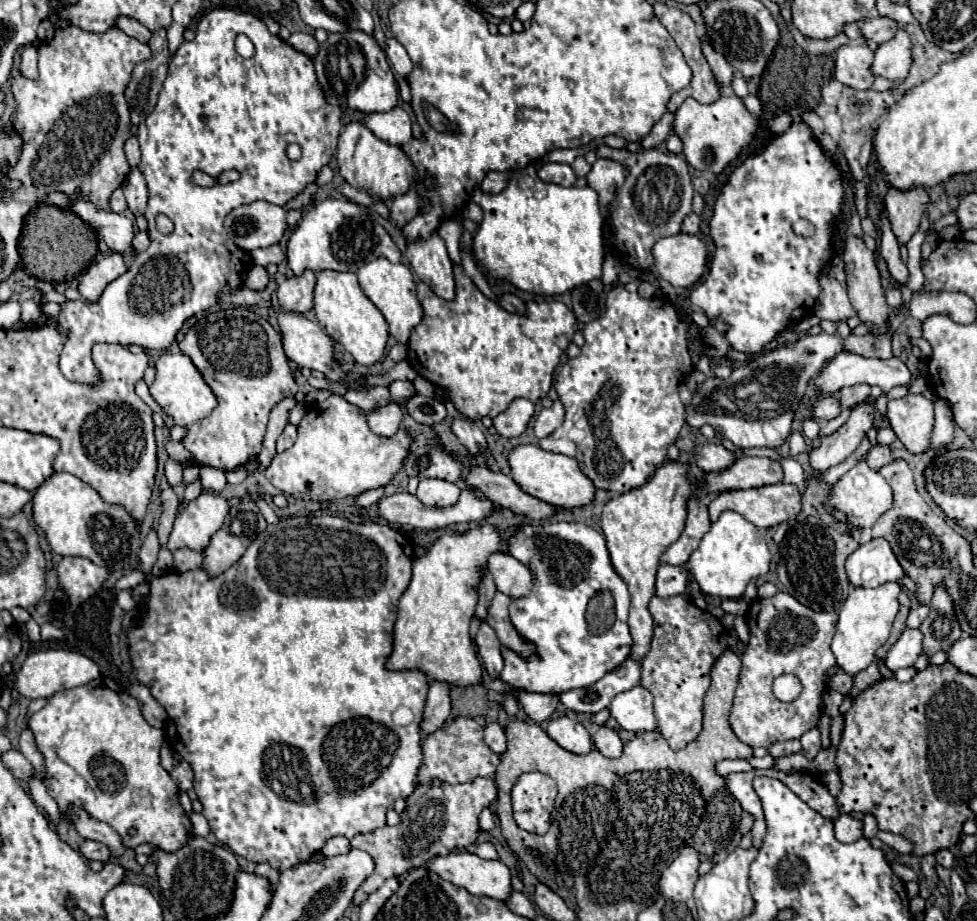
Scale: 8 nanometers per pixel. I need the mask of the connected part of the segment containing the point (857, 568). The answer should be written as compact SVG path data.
M872 539L858 547L848 557L846 573L850 583L856 587L878 587L904 577L904 569L886 539Z

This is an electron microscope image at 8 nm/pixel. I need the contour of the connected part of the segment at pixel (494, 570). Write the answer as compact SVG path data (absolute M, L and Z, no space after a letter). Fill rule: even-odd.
M492 553L488 559L488 571L496 589L512 599L526 597L532 591L532 575L528 567L508 553Z

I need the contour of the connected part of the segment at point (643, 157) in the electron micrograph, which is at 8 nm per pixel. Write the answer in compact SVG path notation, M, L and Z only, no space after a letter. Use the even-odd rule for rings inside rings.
M606 145L598 147L598 157L608 157L622 161L630 173L626 183L616 193L616 199L610 207L611 223L615 229L616 251L618 257L632 267L652 269L654 257L652 247L660 237L678 235L682 229L682 221L688 213L692 213L694 187L688 171L688 163L674 153L662 153L658 149L626 153L626 149L610 149ZM628 157L628 163L626 163ZM650 253L650 261L648 261Z

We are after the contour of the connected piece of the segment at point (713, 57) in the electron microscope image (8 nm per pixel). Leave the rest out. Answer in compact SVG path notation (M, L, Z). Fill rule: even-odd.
M702 37L700 41L702 41L702 53L704 53L708 65L712 67L712 73L716 75L716 81L718 81L720 85L728 87L730 81L732 81L732 75L734 75L730 63L726 61L726 57L724 57L722 53L718 53L718 51L712 47L712 43L708 41L708 37Z

